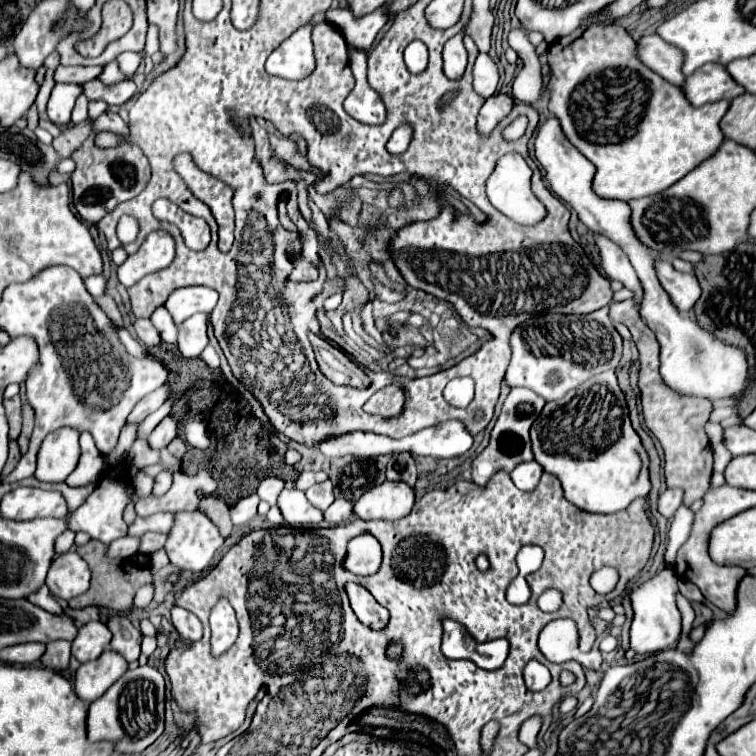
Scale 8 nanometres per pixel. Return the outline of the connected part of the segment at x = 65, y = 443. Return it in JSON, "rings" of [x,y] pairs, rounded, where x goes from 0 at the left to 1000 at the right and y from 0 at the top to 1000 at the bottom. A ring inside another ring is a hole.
{"rings":[[[81,566],[67,571],[49,603],[46,632],[54,638],[83,638],[102,616],[104,608],[104,571]]]}

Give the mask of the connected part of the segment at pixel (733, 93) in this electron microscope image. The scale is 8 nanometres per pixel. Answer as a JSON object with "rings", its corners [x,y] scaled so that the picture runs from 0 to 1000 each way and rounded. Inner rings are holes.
{"rings":[[[933,85],[927,93],[919,93],[906,103],[906,114],[901,114],[906,130],[917,140],[930,140],[948,132],[967,132],[983,124],[985,119],[962,98],[954,85]]]}

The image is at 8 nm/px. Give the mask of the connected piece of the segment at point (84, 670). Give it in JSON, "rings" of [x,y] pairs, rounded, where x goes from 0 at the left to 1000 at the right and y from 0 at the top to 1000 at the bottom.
{"rings":[[[139,860],[128,873],[112,876],[99,889],[99,918],[118,934],[168,886],[165,870],[149,860]]]}

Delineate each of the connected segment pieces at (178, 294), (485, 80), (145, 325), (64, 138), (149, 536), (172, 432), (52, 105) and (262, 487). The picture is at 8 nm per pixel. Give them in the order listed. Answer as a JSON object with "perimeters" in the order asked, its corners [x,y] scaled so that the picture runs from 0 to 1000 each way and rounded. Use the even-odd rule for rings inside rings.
{"perimeters":[[[[253,378],[229,384],[229,389],[224,389],[216,405],[224,410],[229,426],[237,429],[261,413],[276,415],[284,407],[284,402],[287,402],[287,386],[282,381]]],[[[636,69],[626,85],[626,116],[628,116],[628,122],[639,130],[647,130],[647,127],[652,127],[657,108],[660,108],[657,85],[649,79],[647,71]]],[[[179,423],[179,426],[176,426],[176,437],[179,437],[181,450],[189,452],[192,458],[202,460],[202,458],[210,458],[210,455],[213,455],[210,442],[208,442],[208,437],[200,431],[197,423]]],[[[115,159],[104,161],[94,169],[86,167],[83,175],[75,183],[70,183],[70,196],[75,198],[78,209],[81,212],[91,209],[97,204],[97,198],[102,198],[110,190],[110,185],[118,180],[118,175],[120,175],[120,161],[115,161]]],[[[192,704],[184,712],[184,730],[187,733],[202,733],[218,722],[218,706],[205,706],[205,704]]],[[[221,550],[221,553],[216,553],[216,556],[208,561],[208,566],[197,574],[194,587],[197,587],[202,595],[213,595],[213,593],[218,593],[231,577],[234,577],[234,556],[226,553],[226,550]]],[[[75,108],[67,119],[65,135],[62,135],[62,153],[70,164],[86,167],[94,159],[94,146],[99,140],[102,127],[110,122],[107,111],[81,111]]],[[[351,632],[351,635],[343,640],[340,653],[343,653],[345,661],[356,664],[356,669],[364,669],[364,667],[366,667],[366,656],[369,656],[369,651],[374,648],[374,643],[377,643],[377,638],[369,635],[369,632]]]]}

